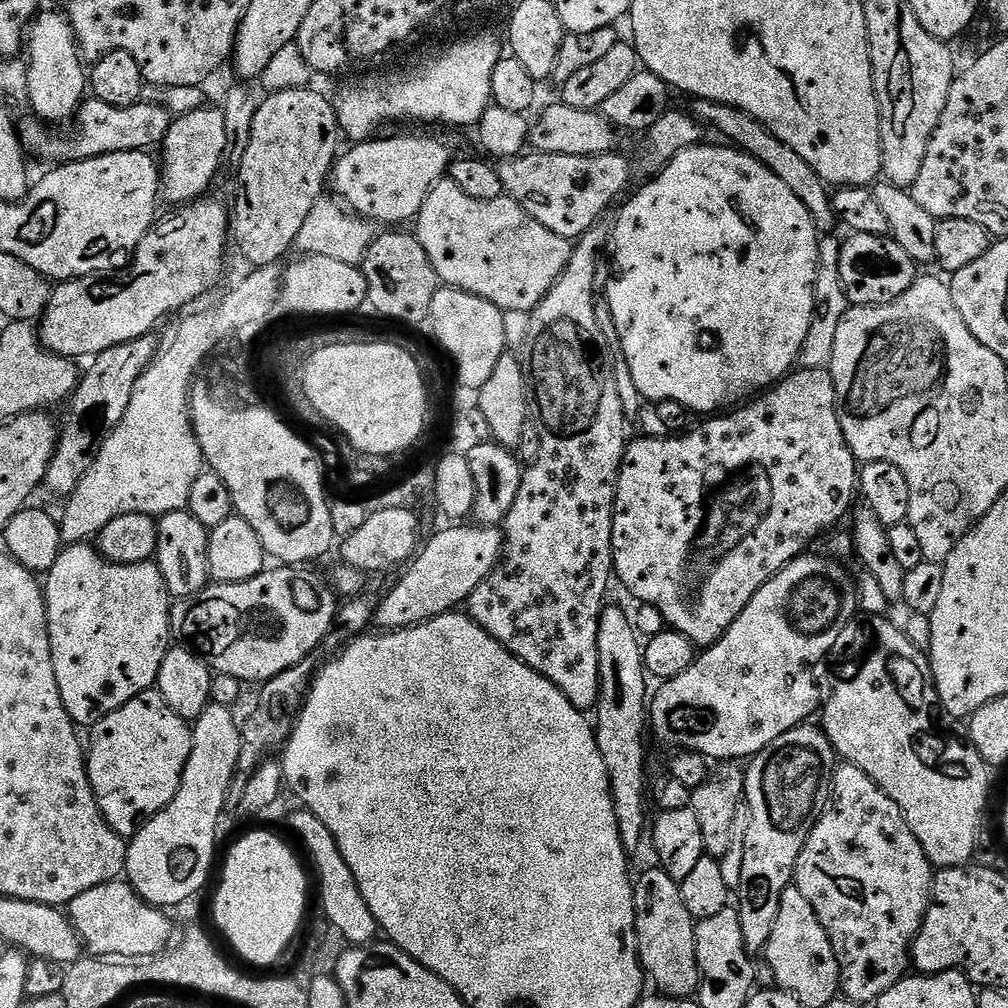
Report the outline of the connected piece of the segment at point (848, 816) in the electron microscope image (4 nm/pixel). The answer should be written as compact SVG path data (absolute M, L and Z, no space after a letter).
M847 762L841 763L832 778L832 794L828 807L820 815L820 820L814 826L814 830L810 830L810 838L806 838L806 846L802 846L800 851L800 857L796 863L794 887L802 890L806 902L810 902L810 906L814 906L814 914L818 914L818 918L834 946L834 954L838 958L838 966L840 967L840 987L847 999L852 1000L858 1006L864 1006L864 1004L868 1004L868 1006L875 1005L878 997L886 994L886 990L890 990L899 980L904 979L910 968L912 943L922 926L928 903L932 901L933 879L934 865L926 858L918 838L914 838L914 834L910 830L900 807L861 768Z

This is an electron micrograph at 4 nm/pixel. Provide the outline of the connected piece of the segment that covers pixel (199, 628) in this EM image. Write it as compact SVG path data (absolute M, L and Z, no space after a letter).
M272 566L246 582L209 583L198 594L172 604L172 635L181 645L206 658L213 673L230 675L245 685L263 685L302 662L337 623L338 597L320 576L300 566Z

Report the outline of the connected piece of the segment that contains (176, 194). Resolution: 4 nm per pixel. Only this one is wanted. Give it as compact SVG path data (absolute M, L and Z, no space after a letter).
M205 106L190 110L190 114L175 117L162 145L162 196L172 206L191 204L199 200L216 180L220 168L225 163L226 150L225 119L223 107Z

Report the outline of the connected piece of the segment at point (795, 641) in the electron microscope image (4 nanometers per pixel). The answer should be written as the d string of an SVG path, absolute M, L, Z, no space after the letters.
M801 554L750 598L746 610L734 618L730 630L716 644L703 649L678 678L663 681L650 700L650 732L672 750L696 752L712 762L744 762L774 738L799 728L822 704L822 692L807 676L808 667L827 657L840 629L858 612L858 584L836 560Z

